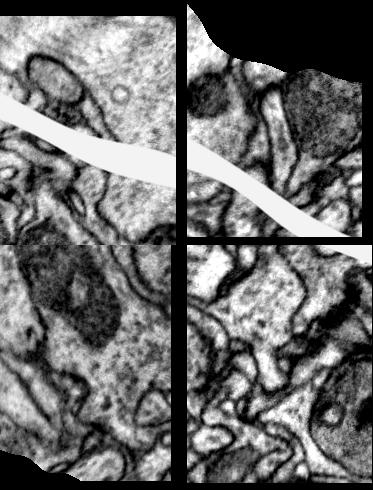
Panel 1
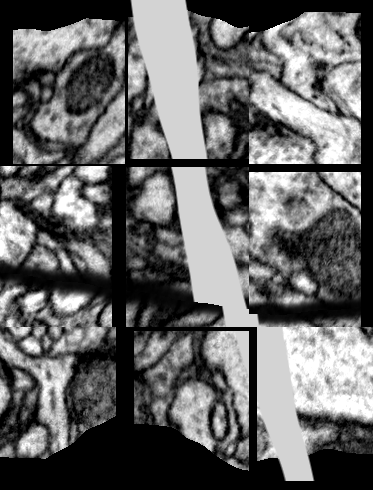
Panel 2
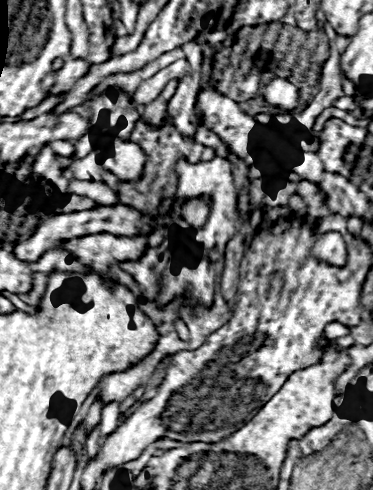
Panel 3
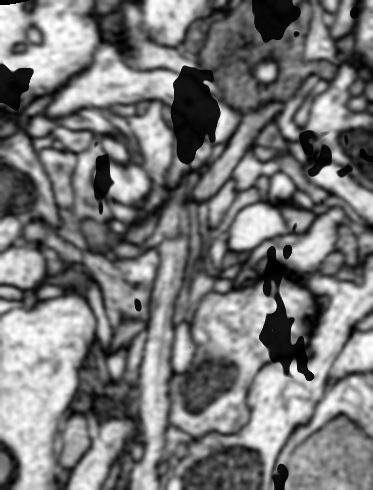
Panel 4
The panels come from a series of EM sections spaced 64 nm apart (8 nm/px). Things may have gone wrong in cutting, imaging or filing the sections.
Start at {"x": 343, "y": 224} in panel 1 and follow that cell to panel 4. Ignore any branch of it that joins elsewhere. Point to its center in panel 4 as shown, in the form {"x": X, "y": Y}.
{"x": 127, "y": 184}

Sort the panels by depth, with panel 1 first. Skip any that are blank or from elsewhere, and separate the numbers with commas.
1, 3, 2, 4

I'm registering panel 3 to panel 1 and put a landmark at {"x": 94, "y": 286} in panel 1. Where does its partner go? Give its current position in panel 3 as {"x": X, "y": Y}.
{"x": 239, "y": 354}

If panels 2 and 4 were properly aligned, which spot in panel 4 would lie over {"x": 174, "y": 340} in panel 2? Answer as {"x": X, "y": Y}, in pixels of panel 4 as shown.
{"x": 70, "y": 245}

